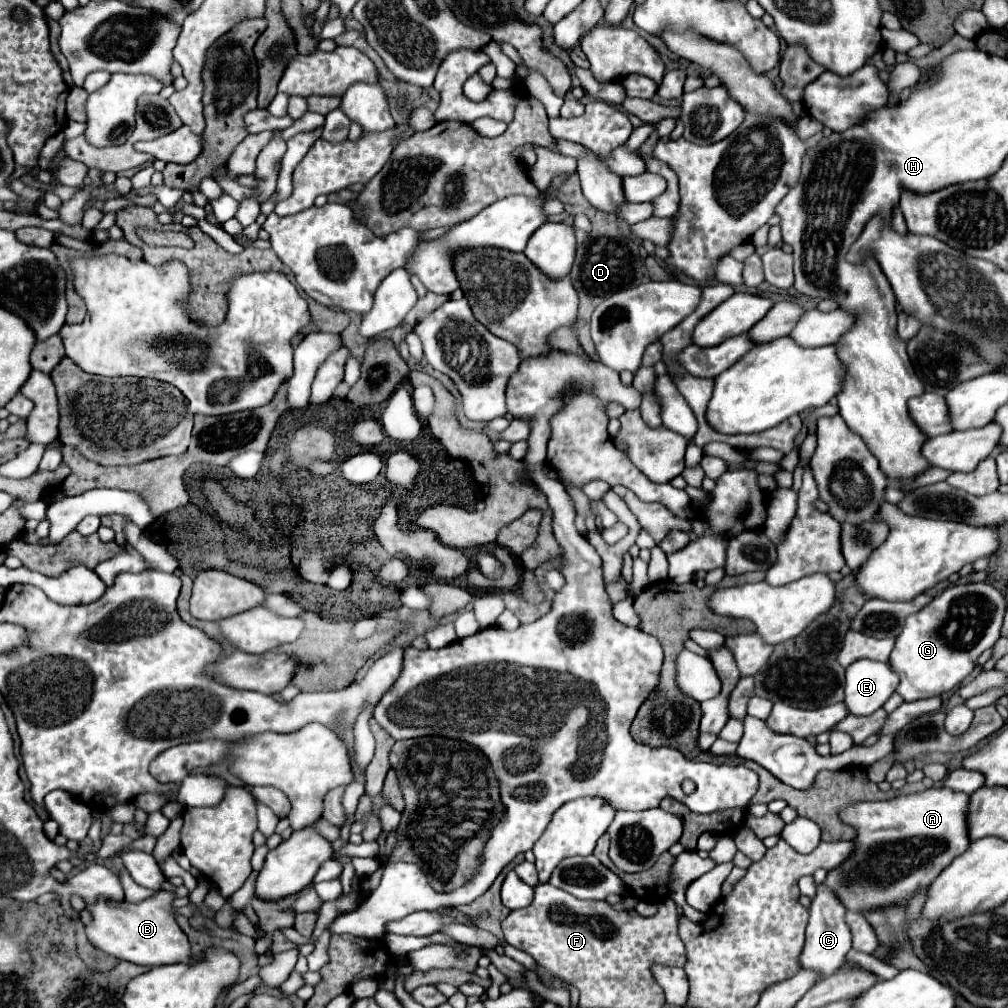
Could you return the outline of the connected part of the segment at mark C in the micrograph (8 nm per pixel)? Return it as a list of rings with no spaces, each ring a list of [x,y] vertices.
[[[818,885],[818,893],[810,905],[810,921],[806,927],[806,945],[804,945],[804,951],[800,957],[802,967],[820,971],[822,977],[826,977],[826,975],[832,975],[834,971],[838,971],[842,967],[842,963],[846,963],[846,953],[852,947],[852,935],[850,935],[850,929],[848,929],[844,917],[846,917],[846,907],[838,899],[838,895],[830,887]]]

